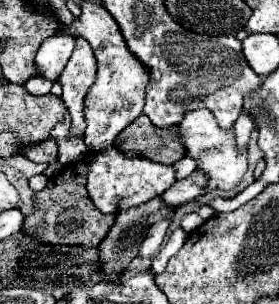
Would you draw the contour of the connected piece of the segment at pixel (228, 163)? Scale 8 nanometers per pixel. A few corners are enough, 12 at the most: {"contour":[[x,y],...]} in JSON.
{"contour":[[206,108],[186,112],[178,136],[204,192],[232,190],[248,170],[234,128]]}

